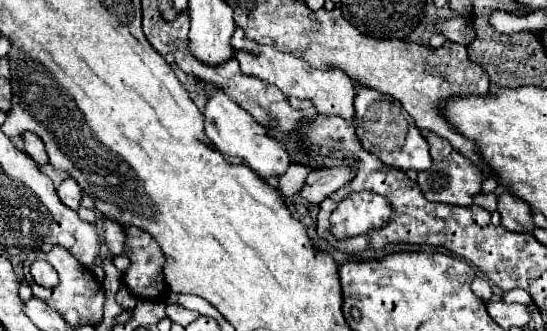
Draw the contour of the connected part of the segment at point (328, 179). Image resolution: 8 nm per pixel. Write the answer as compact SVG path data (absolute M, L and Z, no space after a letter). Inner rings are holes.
M340 165L340 167L324 167L324 169L316 169L308 175L308 181L304 185L304 191L300 191L300 195L308 201L308 203L322 203L328 195L332 195L334 191L338 191L340 187L344 187L348 181L352 181L352 177L356 177L358 167L352 165Z

